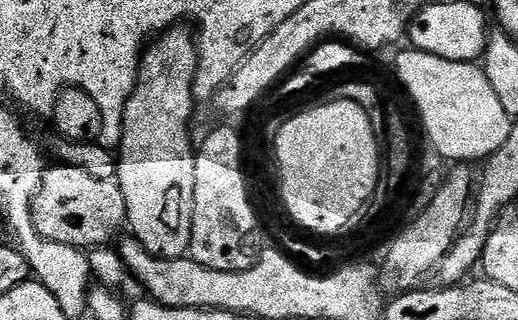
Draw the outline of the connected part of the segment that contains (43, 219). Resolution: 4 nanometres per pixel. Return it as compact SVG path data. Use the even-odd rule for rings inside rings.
M68 164L48 167L43 173L43 185L31 198L33 226L41 238L61 242L61 246L80 250L100 249L110 245L127 223L125 194L118 179L93 178L85 170L70 168Z

